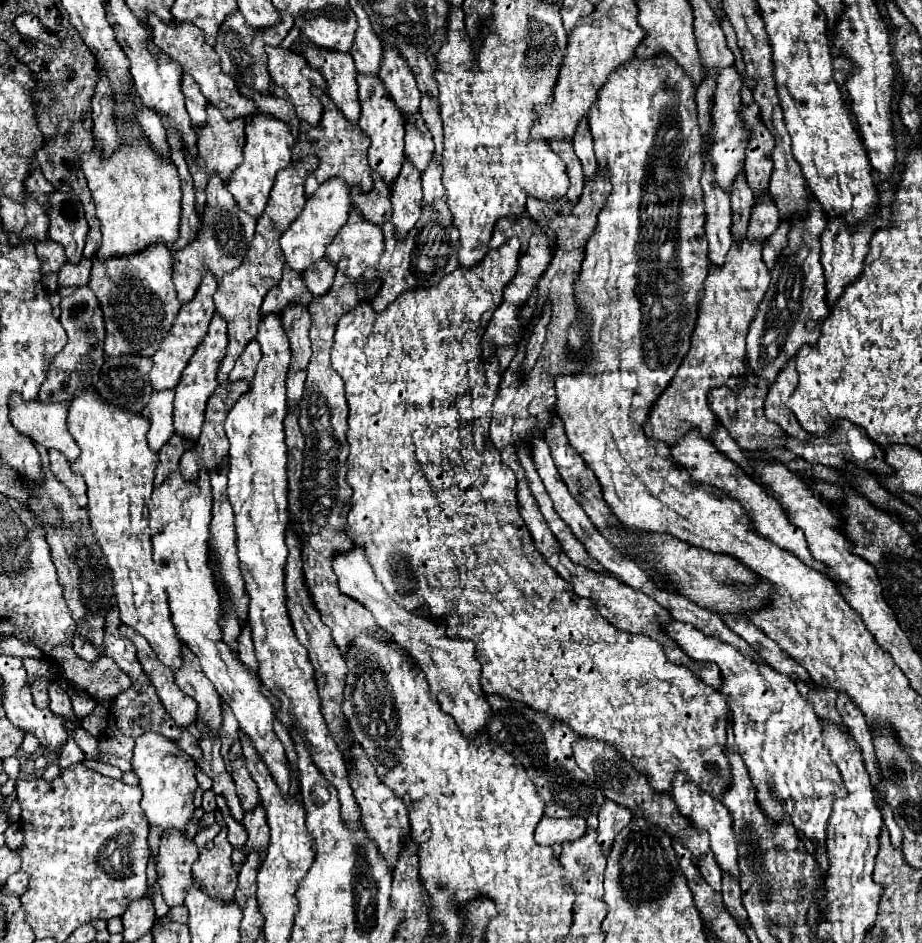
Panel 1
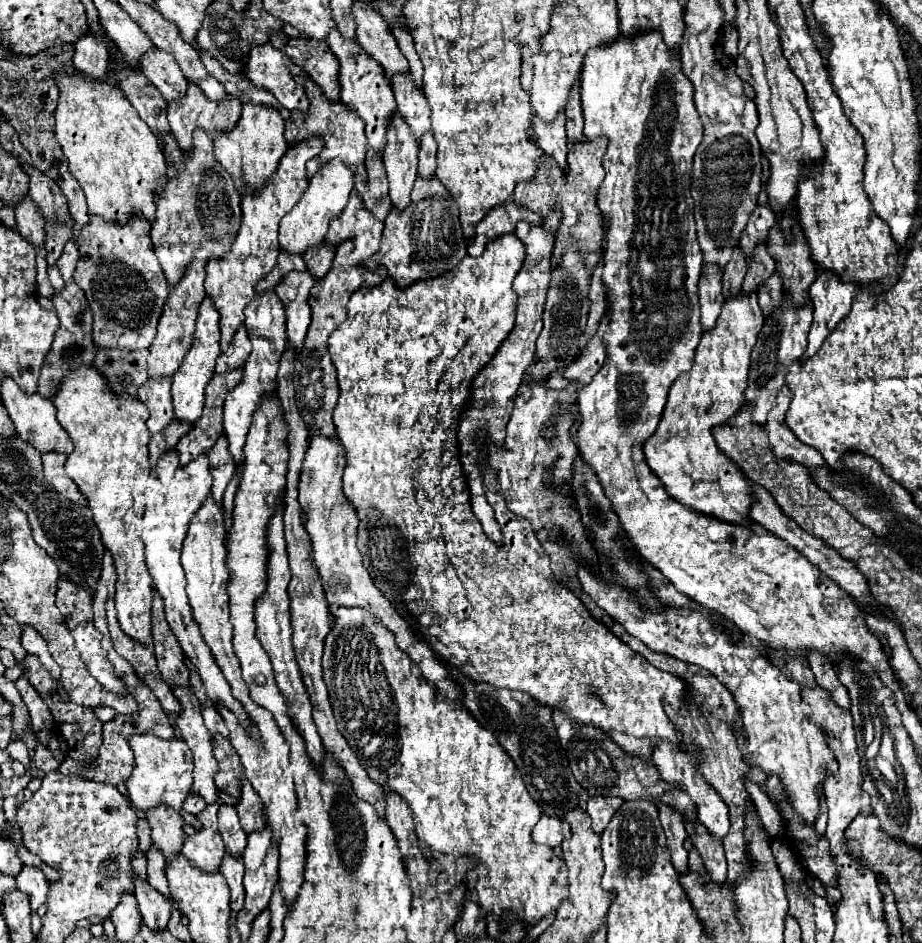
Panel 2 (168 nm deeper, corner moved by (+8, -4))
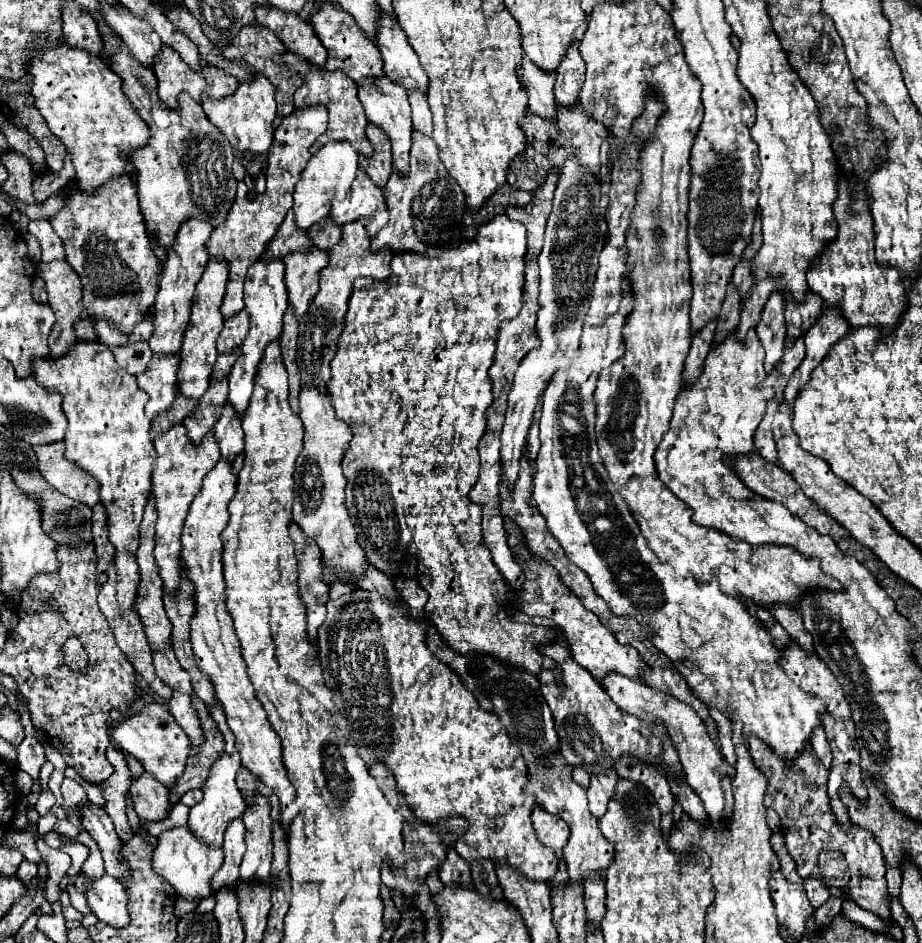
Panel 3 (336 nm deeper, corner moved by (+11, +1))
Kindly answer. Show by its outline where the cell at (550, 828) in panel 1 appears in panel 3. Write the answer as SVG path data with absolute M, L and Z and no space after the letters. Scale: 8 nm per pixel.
M541 806L533 808L533 826L535 826L537 838L561 856L563 846L567 844L569 834L571 834L569 826L557 816L551 816L549 812L545 812Z

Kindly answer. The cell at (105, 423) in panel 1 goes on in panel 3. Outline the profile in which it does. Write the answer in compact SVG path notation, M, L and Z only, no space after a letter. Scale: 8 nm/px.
M77 340L65 356L35 358L31 368L39 384L63 394L63 412L69 422L65 432L65 456L101 482L99 494L107 508L109 540L117 550L117 598L123 608L133 608L135 588L139 584L139 568L135 560L139 548L139 524L143 504L147 504L151 494L151 470L155 462L153 442L147 432L151 420L143 412L149 396L137 386L135 376L119 368L111 348L97 340Z

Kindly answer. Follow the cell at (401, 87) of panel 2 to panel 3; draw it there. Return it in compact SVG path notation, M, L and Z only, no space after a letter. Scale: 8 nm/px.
M381 8L377 18L377 48L383 56L383 70L391 80L403 84L407 90L427 90L429 78L419 62L419 56L407 42L407 36L397 18L383 12Z

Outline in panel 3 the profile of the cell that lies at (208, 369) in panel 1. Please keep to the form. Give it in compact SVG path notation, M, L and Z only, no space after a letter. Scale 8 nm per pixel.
M209 258L203 278L197 284L195 296L193 296L193 312L191 312L191 320L189 326L185 330L185 340L183 340L183 348L181 348L181 366L179 366L179 392L187 398L199 400L203 396L203 392L209 386L209 378L217 360L217 338L219 332L223 328L223 316L221 316L221 304L223 304L223 296L225 296L225 286L227 286L227 278L229 278L229 268L227 262L221 258Z

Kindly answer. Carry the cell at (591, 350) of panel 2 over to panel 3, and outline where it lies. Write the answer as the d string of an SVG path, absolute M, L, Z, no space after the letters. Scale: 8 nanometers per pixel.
M647 96L643 114L631 126L633 140L625 144L625 148L621 150L621 160L613 162L611 190L609 190L611 200L605 212L605 218L609 224L607 244L599 254L599 268L597 268L597 278L595 278L595 286L591 292L589 312L587 312L585 326L583 326L581 348L569 368L561 368L559 372L555 372L551 384L547 386L543 394L543 414L539 420L541 452L537 458L537 472L533 478L533 500L537 502L539 512L545 516L547 528L551 530L551 534L559 540L561 548L565 550L565 556L589 576L595 592L609 604L611 612L617 616L631 616L643 628L647 628L647 638L655 644L655 648L659 648L663 654L669 656L669 660L685 676L687 684L699 694L699 698L703 698L705 702L711 702L723 714L727 714L727 708L735 710L747 734L755 734L757 738L767 742L779 756L793 760L795 756L803 752L805 740L811 738L811 730L821 724L815 696L807 694L801 688L801 684L797 684L791 676L785 674L785 670L779 666L779 648L773 644L773 638L763 630L763 626L755 620L755 616L749 614L747 606L741 600L727 596L725 592L719 592L719 590L709 590L707 584L693 584L685 576L679 576L665 562L659 562L655 552L647 546L647 540L641 536L639 526L629 506L619 496L611 480L607 478L607 470L597 450L595 398L593 398L595 384L603 368L609 368L615 360L625 356L623 326L633 306L633 296L631 296L633 286L631 286L629 268L627 268L629 254L625 248L625 232L631 224L631 214L635 208L635 194L637 194L639 176L641 176L637 162L639 162L639 154L643 146L653 138L655 124L663 116L663 112L665 112L665 104L659 102L657 98Z

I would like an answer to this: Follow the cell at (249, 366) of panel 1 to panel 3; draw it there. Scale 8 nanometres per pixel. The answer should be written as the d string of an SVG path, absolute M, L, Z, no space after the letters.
M241 310L235 316L225 320L219 340L217 340L217 350L219 352L233 352L233 348L243 344L247 332L249 332L249 314L245 310Z

